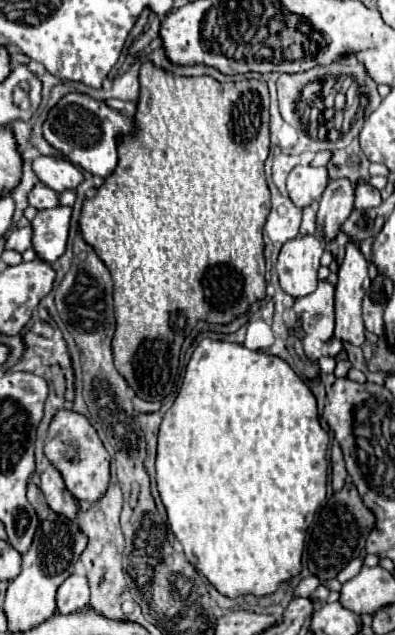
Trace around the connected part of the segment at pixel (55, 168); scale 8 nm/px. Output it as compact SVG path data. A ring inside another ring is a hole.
M40 155L38 159L32 161L32 169L46 187L58 193L66 189L76 189L84 181L82 171L76 165L72 165L68 159L60 159L60 157Z

